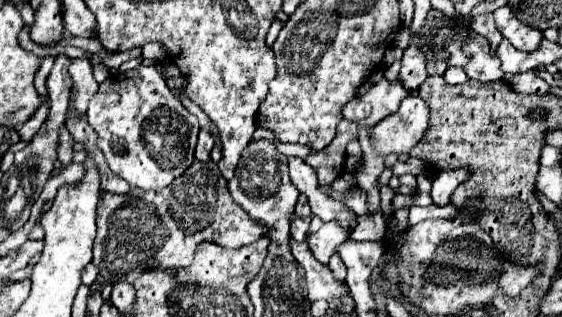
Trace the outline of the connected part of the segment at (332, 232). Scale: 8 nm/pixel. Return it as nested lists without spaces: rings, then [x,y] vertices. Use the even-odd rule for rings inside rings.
[[[325,222],[315,234],[311,234],[309,248],[311,248],[313,256],[319,262],[327,264],[329,258],[331,258],[331,254],[337,250],[337,246],[341,242],[349,240],[349,234],[351,234],[351,230],[345,228],[345,226],[341,226],[339,222]]]

